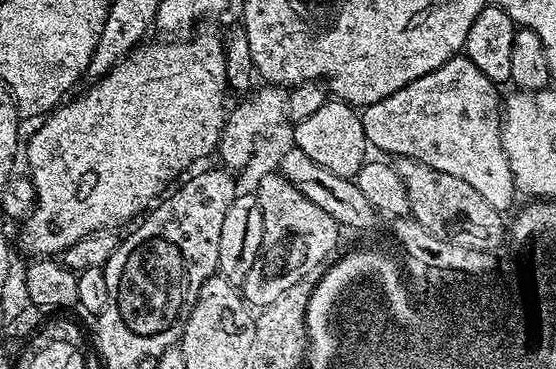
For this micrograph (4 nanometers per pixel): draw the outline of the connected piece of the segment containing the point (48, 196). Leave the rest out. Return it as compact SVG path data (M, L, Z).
M201 33L198 37L191 38L190 41L177 41L181 39L161 40L165 41L151 42L152 40L150 40L148 43L142 43L136 49L132 49L129 55L122 59L110 73L96 78L90 84L93 86L86 93L79 94L77 101L66 100L64 104L48 114L38 124L42 125L30 135L29 146L26 149L24 146L23 149L23 157L25 153L26 159L29 160L27 176L33 183L37 201L34 203L29 216L24 218L22 225L25 226L21 229L21 245L27 252L33 253L29 255L34 258L45 259L50 255L60 255L64 249L71 247L71 243L79 243L79 239L83 239L83 235L91 235L97 231L108 229L110 226L125 225L132 217L138 216L137 218L140 218L182 176L180 173L188 165L195 164L200 157L207 156L212 149L214 152L220 146L221 132L227 120L227 105L225 109L225 93L227 94L224 70L225 43L222 34Z

